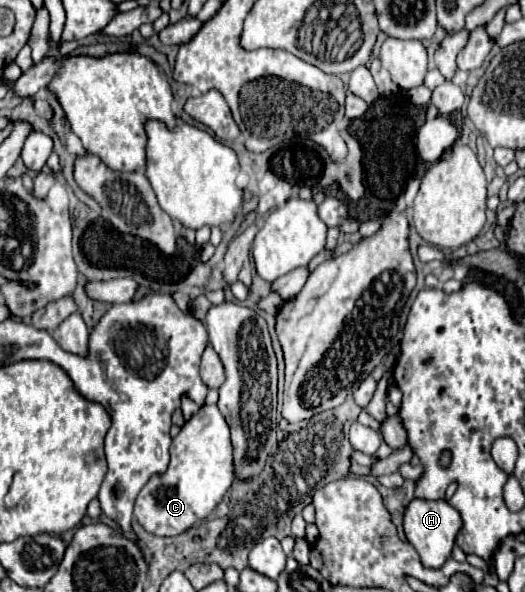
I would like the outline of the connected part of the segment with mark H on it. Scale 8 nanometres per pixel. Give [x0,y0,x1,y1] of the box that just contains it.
[403,498,461,568]

